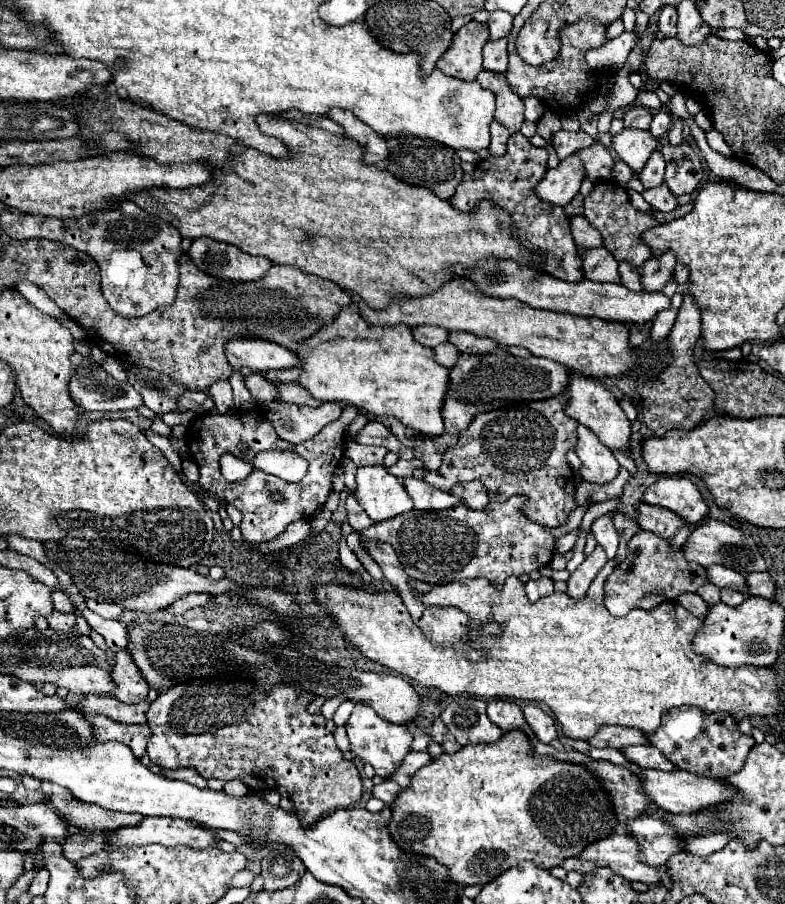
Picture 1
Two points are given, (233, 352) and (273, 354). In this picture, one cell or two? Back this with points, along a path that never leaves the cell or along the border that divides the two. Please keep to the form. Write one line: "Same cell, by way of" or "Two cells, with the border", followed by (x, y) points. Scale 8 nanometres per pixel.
Same cell, by way of (253, 348)

